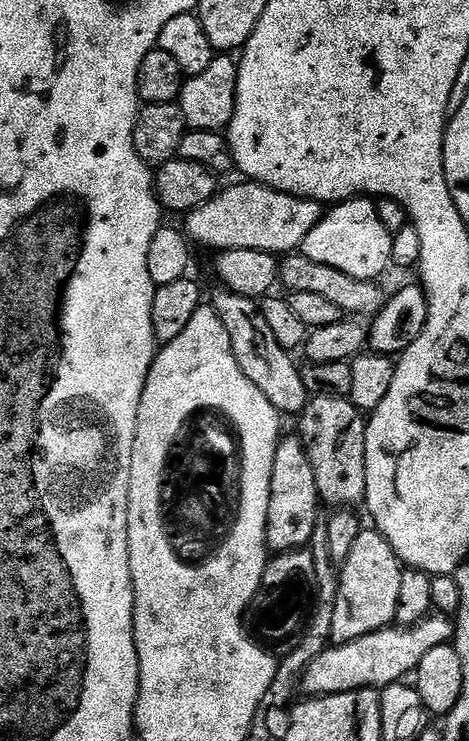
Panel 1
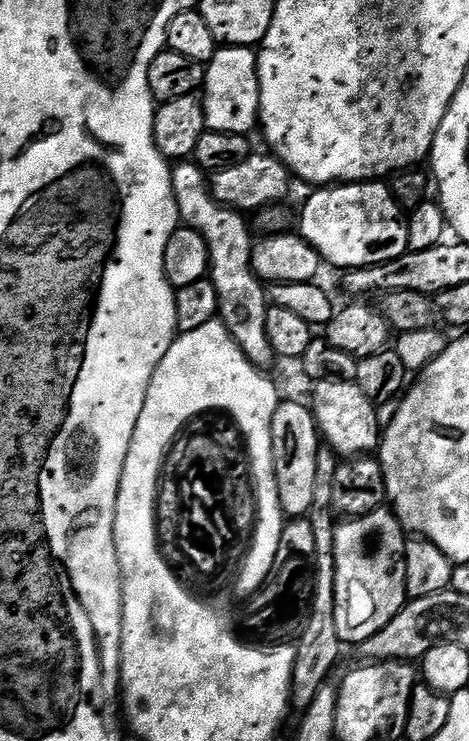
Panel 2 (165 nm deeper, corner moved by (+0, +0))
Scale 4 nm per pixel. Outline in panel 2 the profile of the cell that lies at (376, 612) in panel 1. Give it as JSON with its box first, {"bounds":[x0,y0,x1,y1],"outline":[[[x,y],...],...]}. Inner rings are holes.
{"bounds":[334,507,409,646],"outline":[[[387,507],[374,510],[365,516],[348,518],[337,527],[334,538],[334,622],[338,622],[338,638],[341,645],[359,646],[366,642],[382,626],[389,624],[403,610],[409,599],[406,590],[406,562],[404,561],[404,545],[406,530],[400,524],[396,513]]]}

